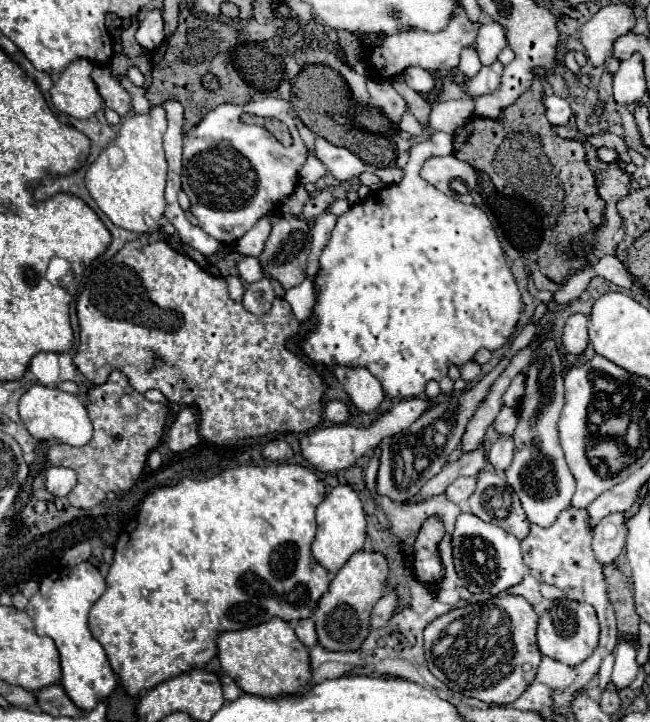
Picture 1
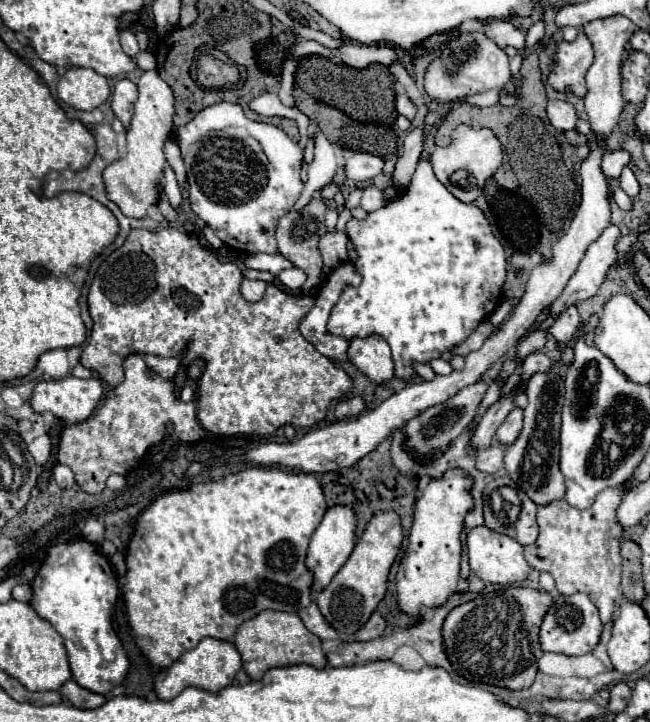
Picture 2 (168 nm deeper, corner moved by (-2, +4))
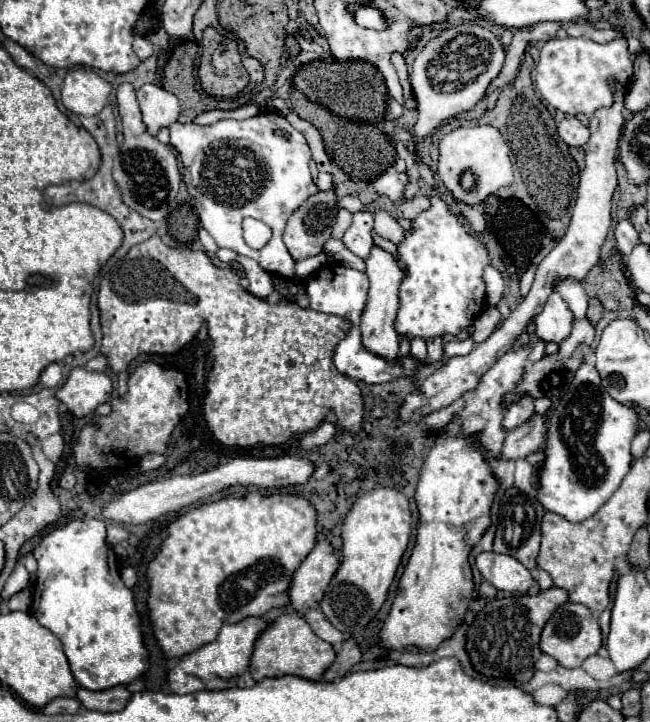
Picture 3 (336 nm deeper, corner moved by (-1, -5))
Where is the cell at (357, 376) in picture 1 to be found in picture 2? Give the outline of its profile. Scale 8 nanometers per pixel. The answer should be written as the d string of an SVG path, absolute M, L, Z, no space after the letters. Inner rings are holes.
M368 336L366 340L354 338L348 348L348 362L374 384L386 384L394 376L390 348L378 336Z

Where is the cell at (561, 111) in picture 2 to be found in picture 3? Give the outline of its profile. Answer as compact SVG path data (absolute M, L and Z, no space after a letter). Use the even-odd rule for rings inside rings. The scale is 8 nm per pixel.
M577 117L563 119L557 125L559 137L569 145L569 147L583 147L589 141L589 127L583 125Z

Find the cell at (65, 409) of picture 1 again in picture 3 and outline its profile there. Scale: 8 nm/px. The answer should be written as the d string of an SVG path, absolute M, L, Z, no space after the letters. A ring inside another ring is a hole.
M75 367L71 369L67 383L57 391L57 399L65 403L75 417L83 417L93 413L97 405L107 403L111 391L113 383L107 373Z

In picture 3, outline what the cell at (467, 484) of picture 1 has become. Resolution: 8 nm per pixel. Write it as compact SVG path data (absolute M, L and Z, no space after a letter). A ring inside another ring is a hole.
M535 413L521 427L515 427L513 431L507 433L507 439L503 443L503 457L517 459L535 453L541 449L543 441L545 441L545 415Z

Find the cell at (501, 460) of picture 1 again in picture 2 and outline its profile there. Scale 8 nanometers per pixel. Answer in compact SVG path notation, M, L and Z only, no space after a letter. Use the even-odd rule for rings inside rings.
M514 408L514 410L506 416L504 424L496 430L496 438L498 438L498 442L502 442L504 446L510 446L510 444L518 438L520 430L522 430L522 410L520 410L520 408Z

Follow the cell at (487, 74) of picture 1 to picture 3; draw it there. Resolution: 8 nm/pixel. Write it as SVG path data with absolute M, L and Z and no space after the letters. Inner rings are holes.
M461 23L443 29L437 37L433 37L415 57L409 75L419 111L419 119L415 123L417 141L441 127L443 121L473 109L481 101L491 79L499 75L503 59L505 51L501 41L477 23Z

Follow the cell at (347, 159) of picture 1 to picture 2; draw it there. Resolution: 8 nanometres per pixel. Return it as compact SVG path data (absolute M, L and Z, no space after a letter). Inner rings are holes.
M342 148L340 154L344 158L344 172L346 172L348 180L366 182L366 180L372 180L374 176L382 174L384 160L374 154L366 154L360 150L346 150L346 148Z

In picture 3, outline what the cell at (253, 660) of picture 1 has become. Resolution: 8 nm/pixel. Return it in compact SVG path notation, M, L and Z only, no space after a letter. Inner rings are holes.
M287 613L281 615L265 633L259 635L253 651L251 671L255 681L261 681L261 677L281 677L281 675L297 675L309 681L319 681L333 661L335 661L333 645L317 637L303 617L299 617L297 613L293 615Z

